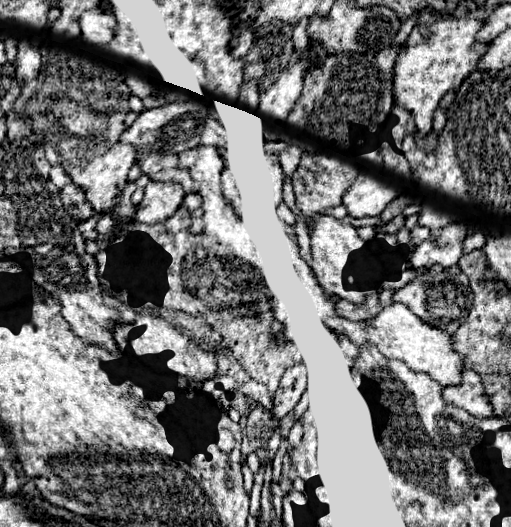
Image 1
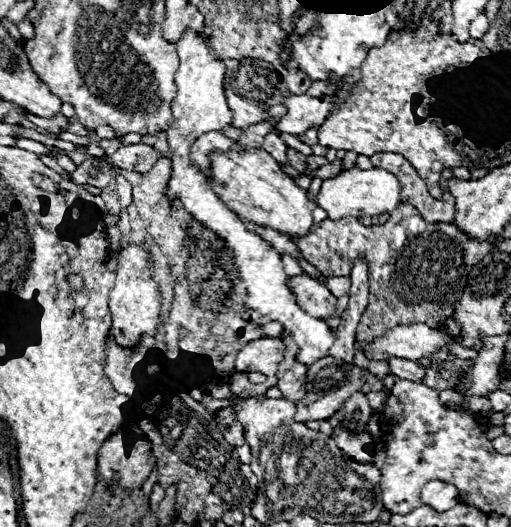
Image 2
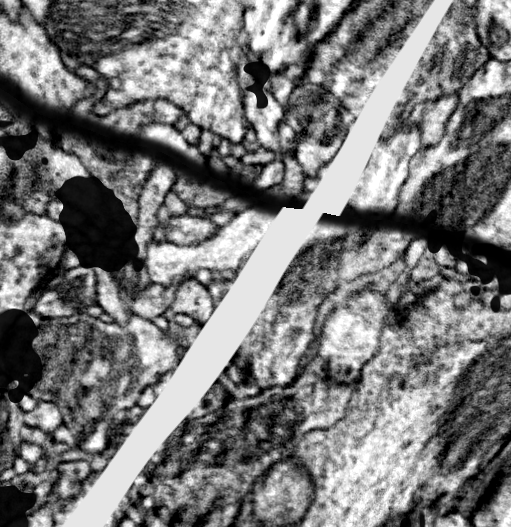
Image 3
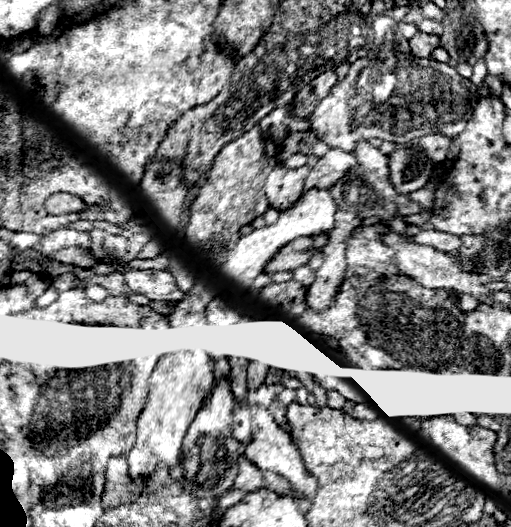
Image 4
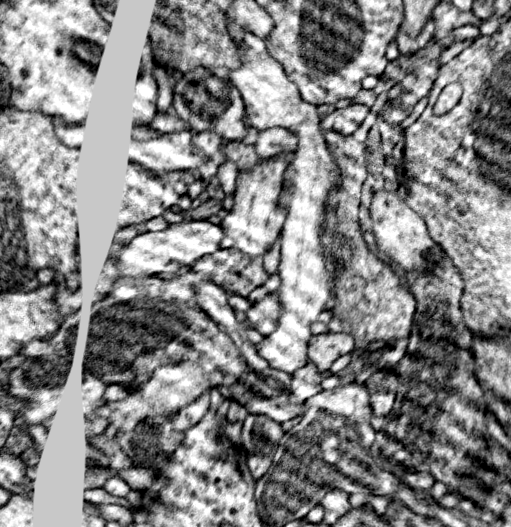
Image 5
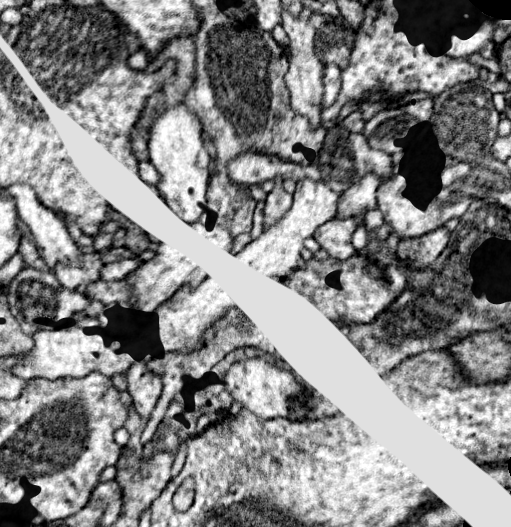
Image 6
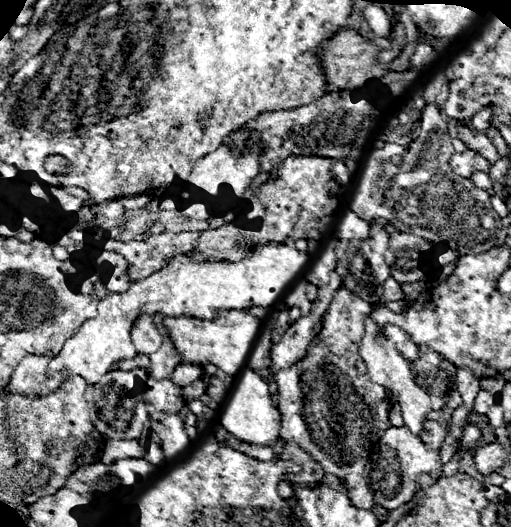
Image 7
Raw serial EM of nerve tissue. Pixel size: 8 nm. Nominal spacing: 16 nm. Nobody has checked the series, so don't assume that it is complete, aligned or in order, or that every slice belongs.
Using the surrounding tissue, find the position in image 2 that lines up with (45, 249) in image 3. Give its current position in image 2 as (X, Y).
(404, 407)

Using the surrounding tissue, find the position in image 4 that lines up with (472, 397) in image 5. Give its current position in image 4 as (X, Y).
(285, 16)

